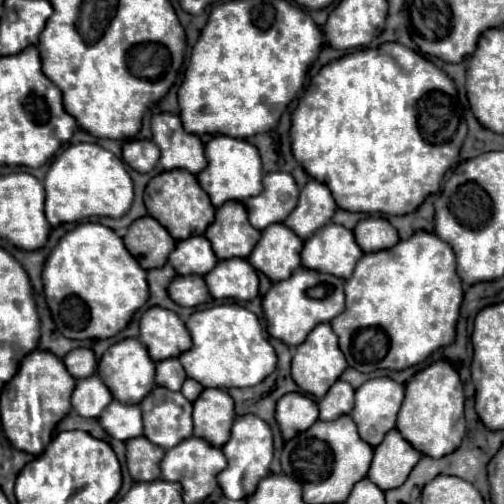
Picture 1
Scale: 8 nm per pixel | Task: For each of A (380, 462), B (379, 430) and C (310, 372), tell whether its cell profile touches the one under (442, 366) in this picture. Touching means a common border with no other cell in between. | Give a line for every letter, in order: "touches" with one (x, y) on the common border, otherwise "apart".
A: touches (408, 442)
B: touches (400, 406)
C: apart

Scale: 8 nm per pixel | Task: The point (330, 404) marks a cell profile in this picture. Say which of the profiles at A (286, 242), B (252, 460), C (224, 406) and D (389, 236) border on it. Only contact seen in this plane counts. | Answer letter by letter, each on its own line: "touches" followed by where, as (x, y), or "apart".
A: apart
B: apart
C: apart
D: apart

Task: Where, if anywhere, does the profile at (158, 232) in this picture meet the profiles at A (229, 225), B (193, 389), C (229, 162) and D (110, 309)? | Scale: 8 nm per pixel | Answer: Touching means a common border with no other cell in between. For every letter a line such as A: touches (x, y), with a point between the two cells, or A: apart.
A: apart
B: apart
C: apart
D: touches (133, 255)

